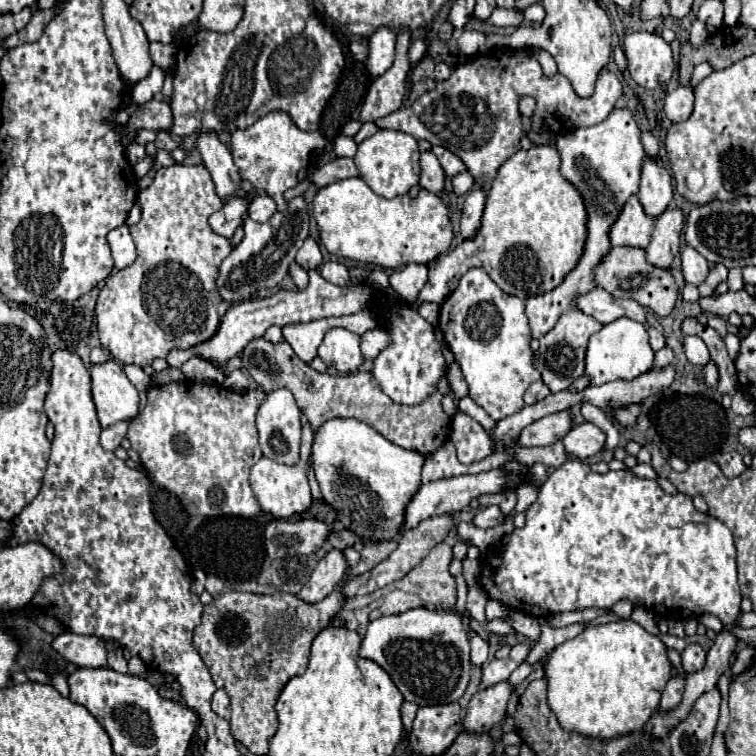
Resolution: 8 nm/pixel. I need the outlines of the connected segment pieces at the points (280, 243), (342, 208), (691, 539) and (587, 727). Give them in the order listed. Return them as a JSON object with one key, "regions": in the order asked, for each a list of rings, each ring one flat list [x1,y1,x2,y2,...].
{"regions":[[[297,195,287,201,287,209,277,211,269,221,255,223,247,219,243,241,233,247,233,251,223,259,217,275,219,297,231,305,251,299,251,295,265,287,277,287,287,275,289,263,295,259,295,253,309,235,309,209,303,195]],[[359,177,343,179,323,187,315,195,313,215,317,219,321,243,331,255,379,265,383,269,399,269,409,263,427,265,449,251,453,241,449,209,439,195,427,189,421,189,417,197,401,195,385,199,375,195]],[[569,459,567,463,563,463,561,467,553,469,547,477,547,481,539,487,539,495,537,501,527,509,527,523,523,529,515,529,511,535,511,541,507,545,507,549,499,555,491,555,487,559,481,561,481,577,479,577,479,585,483,585,483,589,487,591,487,595,491,599,501,601,503,605,511,607,511,609,519,609,527,615,533,617,543,617,549,613,563,613,563,611,577,611,577,609,611,609,617,601,621,599,629,599,633,603,639,603,641,607,645,607,647,611,653,611,657,615,663,615,667,619,671,619,673,613,677,613,677,617,681,619,681,615,689,617,695,613,713,613,721,619,723,625,731,625,737,621,739,609,741,609,741,591,739,591,739,583,737,583,737,569,735,569,735,545,733,545,733,533,727,529,725,523,721,523,719,519,701,513,693,507,693,501,689,495,677,493,677,495,667,495,663,493,663,489,651,481,651,479,637,479,629,469,623,471,609,471,605,475,591,471,591,467,587,463,581,463,579,459]],[[619,619,603,625,585,629,575,639,555,647,551,659,543,667,547,677,547,699,549,707,555,711,563,729,573,733,583,733,587,737,611,739,631,731,639,731,649,717,657,711,661,693,671,679,673,665,667,657,667,647,657,635,647,633,641,625,631,619]]]}

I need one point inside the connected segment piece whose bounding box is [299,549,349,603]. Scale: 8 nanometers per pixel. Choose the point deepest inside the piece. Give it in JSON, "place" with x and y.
{"place":[331,570]}

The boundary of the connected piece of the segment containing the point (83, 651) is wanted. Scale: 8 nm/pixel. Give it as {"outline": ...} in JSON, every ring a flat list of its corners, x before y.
{"outline":[[63,633,55,637,53,647,71,663,79,667,107,667,105,641,95,635]]}

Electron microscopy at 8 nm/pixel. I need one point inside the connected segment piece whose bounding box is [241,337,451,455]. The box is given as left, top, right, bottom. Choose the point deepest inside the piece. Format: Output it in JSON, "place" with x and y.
{"place":[422,428]}

